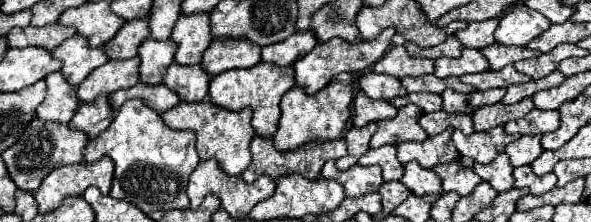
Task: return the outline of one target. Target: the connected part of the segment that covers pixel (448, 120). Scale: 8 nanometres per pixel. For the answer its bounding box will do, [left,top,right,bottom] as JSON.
[418,111,474,135]

